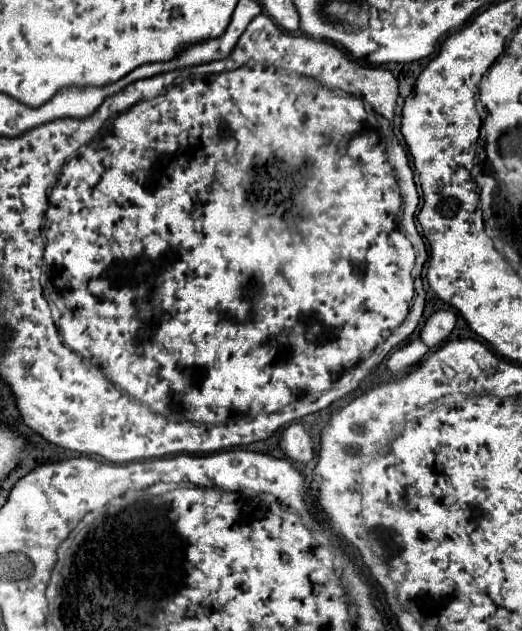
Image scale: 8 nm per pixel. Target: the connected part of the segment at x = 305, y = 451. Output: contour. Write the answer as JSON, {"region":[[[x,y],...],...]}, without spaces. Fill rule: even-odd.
{"region":[[[292,423],[288,429],[282,433],[280,441],[282,451],[292,459],[300,463],[308,463],[314,457],[314,443],[310,433],[304,429],[302,423]]]}

